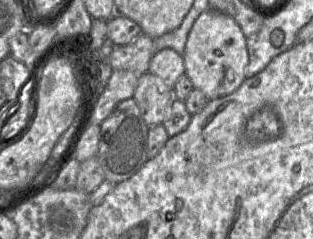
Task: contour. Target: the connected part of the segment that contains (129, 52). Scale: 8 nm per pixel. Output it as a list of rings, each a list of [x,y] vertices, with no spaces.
[[[142,33],[129,44],[115,46],[110,54],[110,64],[113,70],[128,70],[137,75],[142,75],[148,72],[153,54],[154,39]]]

